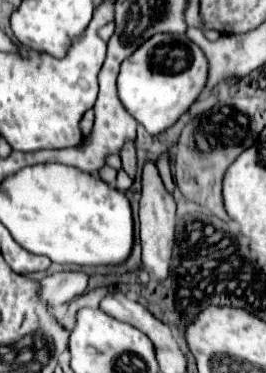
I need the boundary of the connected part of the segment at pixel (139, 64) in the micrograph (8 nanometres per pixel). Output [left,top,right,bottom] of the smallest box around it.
[117,33,207,135]

